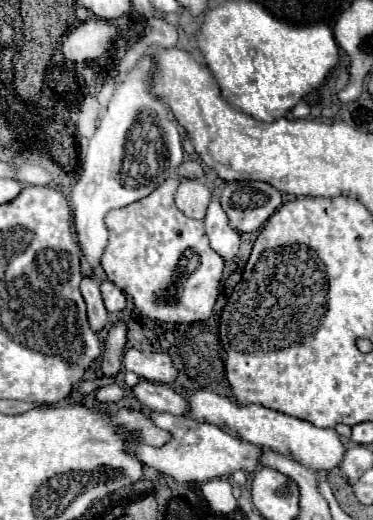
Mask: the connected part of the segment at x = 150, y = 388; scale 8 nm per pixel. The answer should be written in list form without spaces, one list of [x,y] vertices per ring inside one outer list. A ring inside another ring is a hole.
[[[140,380],[132,386],[134,398],[148,412],[170,412],[170,414],[184,414],[184,398],[174,392],[168,384],[156,384],[148,380]]]

